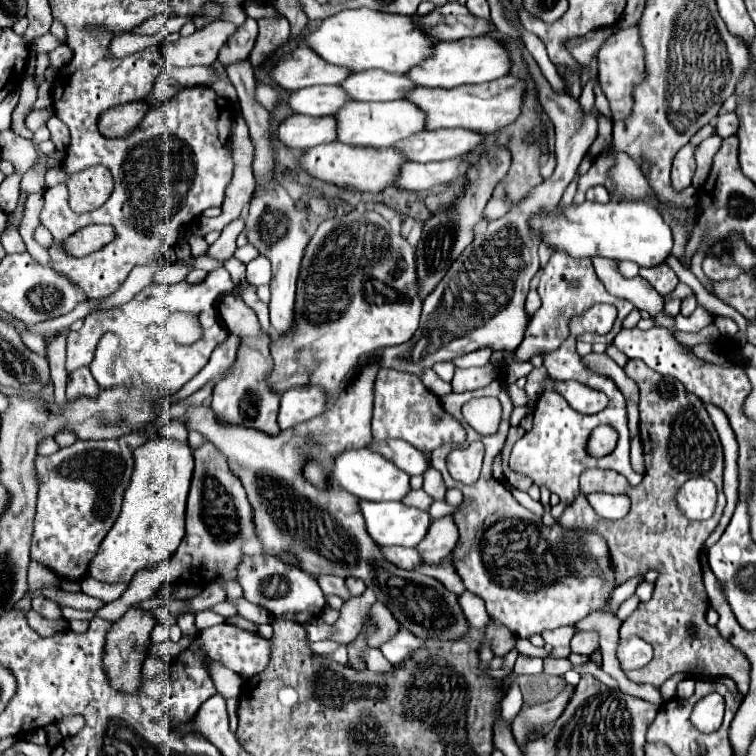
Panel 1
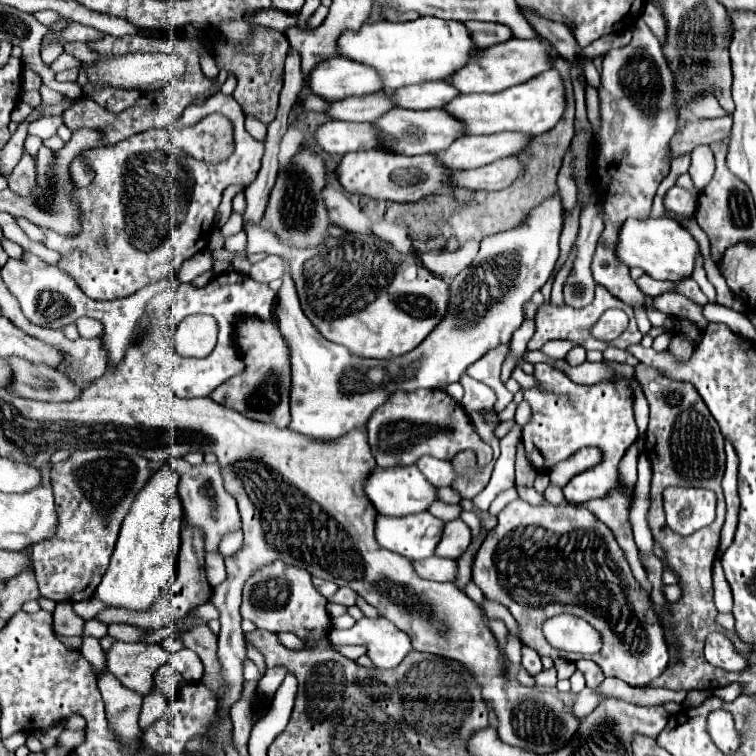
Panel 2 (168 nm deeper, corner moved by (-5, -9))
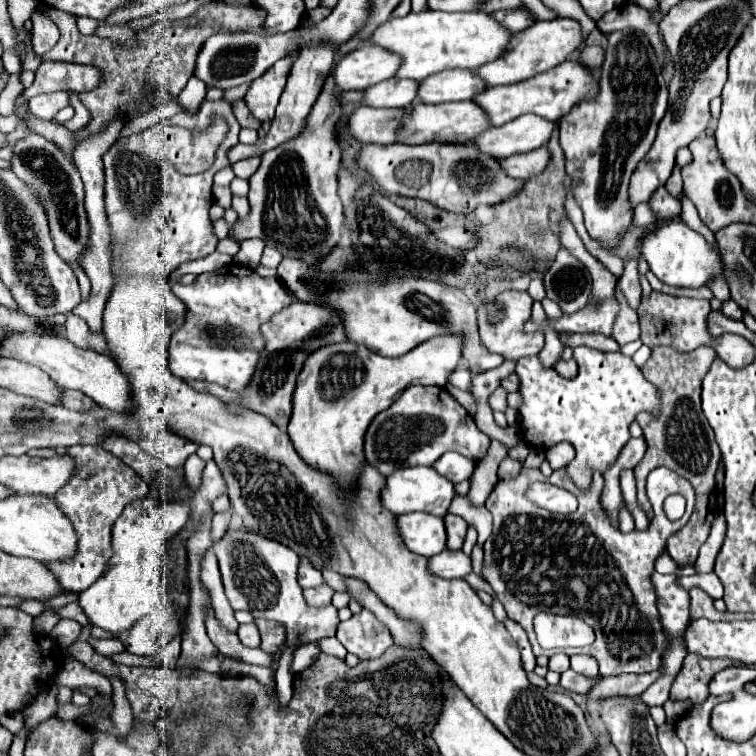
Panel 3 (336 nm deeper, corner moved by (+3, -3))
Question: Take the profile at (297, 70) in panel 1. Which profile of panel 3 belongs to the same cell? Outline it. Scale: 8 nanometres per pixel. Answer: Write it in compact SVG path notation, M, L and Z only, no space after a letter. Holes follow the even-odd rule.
M364 42L358 50L338 62L334 68L334 78L340 90L364 90L396 76L398 68L400 58L394 52L384 52L384 48Z

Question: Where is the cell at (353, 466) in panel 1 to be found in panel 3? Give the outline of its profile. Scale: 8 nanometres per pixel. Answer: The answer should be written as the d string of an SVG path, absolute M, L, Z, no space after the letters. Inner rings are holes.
M414 466L414 468L402 468L386 478L386 488L382 490L382 504L398 516L408 512L428 512L444 518L448 514L454 496L456 496L454 484L448 482L448 478L440 476L434 468Z

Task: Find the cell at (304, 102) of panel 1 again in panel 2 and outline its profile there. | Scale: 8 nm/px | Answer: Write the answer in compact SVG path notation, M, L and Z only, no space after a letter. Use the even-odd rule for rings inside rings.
M376 92L376 94L368 94L368 96L352 96L352 98L342 98L342 100L330 102L326 108L326 114L332 120L372 122L390 108L394 108L394 104L388 102L388 98L382 92Z

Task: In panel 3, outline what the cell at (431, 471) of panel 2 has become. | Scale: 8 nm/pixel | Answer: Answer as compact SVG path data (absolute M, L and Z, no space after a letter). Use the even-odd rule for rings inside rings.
M446 452L440 460L434 462L434 468L438 474L442 474L450 482L458 484L458 482L472 478L476 464L474 464L474 460L468 460L466 456L460 456L458 452Z

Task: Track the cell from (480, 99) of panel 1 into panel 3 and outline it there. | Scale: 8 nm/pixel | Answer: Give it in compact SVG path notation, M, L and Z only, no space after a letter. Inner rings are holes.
M566 60L560 66L556 66L548 72L536 74L536 76L532 76L528 80L522 80L518 84L492 86L492 88L484 90L482 94L478 94L474 98L474 102L480 104L486 110L492 126L502 126L502 124L514 120L522 114L528 114L528 112L538 114L546 120L560 120L576 104L580 104L584 100L592 100L592 98L596 98L596 94L598 94L596 76L588 68L584 68L584 64L580 64L578 60Z

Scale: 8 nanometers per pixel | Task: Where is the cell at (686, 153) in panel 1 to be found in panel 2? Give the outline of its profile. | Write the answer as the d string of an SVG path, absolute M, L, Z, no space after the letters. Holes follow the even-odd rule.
M672 186L664 196L664 206L676 214L692 216L696 212L696 196L684 188Z

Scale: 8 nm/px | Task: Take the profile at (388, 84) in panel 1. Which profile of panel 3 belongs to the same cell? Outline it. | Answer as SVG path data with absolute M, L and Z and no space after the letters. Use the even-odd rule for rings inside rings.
M446 70L434 76L428 76L420 82L418 100L424 104L442 104L456 100L472 100L476 94L484 92L488 86L472 70Z

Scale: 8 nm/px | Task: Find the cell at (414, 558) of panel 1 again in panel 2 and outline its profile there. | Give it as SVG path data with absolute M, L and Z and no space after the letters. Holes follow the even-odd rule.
M424 558L420 562L412 562L414 570L420 578L424 580L434 580L434 582L448 582L454 580L456 576L456 562L448 558Z

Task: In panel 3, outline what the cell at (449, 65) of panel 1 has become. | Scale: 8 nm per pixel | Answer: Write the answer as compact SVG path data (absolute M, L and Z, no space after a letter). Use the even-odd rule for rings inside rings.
M554 18L554 20L538 20L530 28L518 32L512 36L508 50L494 62L488 62L476 70L476 74L488 84L488 86L500 86L500 84L516 84L526 78L532 78L540 72L546 72L562 62L566 62L576 50L580 50L584 44L582 28L572 18Z

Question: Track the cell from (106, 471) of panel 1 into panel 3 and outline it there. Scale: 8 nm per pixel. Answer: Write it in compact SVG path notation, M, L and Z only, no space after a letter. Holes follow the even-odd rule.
M96 444L70 446L66 452L76 460L76 476L54 498L58 508L72 520L76 528L78 554L68 562L52 562L48 568L58 578L62 588L80 594L102 576L108 560L112 558L112 524L122 514L126 504L142 500L150 494L150 488L132 468L128 468L128 464Z

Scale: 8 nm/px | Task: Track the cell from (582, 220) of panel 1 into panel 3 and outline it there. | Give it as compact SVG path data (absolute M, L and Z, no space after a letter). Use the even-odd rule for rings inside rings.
M668 220L668 222L660 224L658 230L650 232L642 240L642 256L648 260L650 270L668 286L702 288L712 278L718 278L718 276L720 278L728 278L728 276L738 276L738 278L744 276L746 278L748 276L744 272L744 268L740 268L740 264L736 264L734 270L728 270L722 260L722 252L716 246L708 244L704 240L704 236L700 236L698 232L694 232L680 220Z

